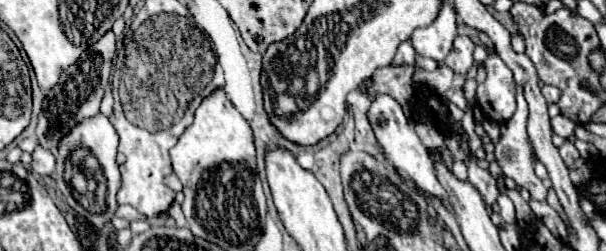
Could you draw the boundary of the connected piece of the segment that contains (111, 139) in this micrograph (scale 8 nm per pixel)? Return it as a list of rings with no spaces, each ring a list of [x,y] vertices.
[[[95,114],[93,118],[85,118],[85,122],[77,122],[77,126],[73,126],[73,130],[69,130],[69,134],[65,134],[65,138],[61,138],[61,146],[57,146],[57,174],[63,176],[63,162],[65,158],[79,146],[83,148],[89,148],[97,160],[103,164],[103,172],[105,172],[105,178],[107,178],[107,210],[103,214],[81,214],[85,216],[93,226],[105,226],[113,214],[115,214],[115,208],[117,208],[117,202],[115,202],[115,194],[121,186],[121,172],[119,172],[119,166],[115,164],[115,154],[117,154],[117,130],[113,128],[113,124],[109,122],[109,118],[105,114]]]

